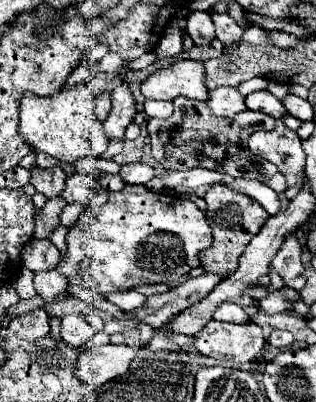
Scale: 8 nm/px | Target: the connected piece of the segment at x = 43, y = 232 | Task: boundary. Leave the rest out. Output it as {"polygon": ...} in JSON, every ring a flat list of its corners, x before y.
{"polygon":[[53,197,45,203,41,213,35,215,35,237,37,239,49,239,49,235,55,231,55,225,59,225,59,215,65,205,67,205,65,199]]}

